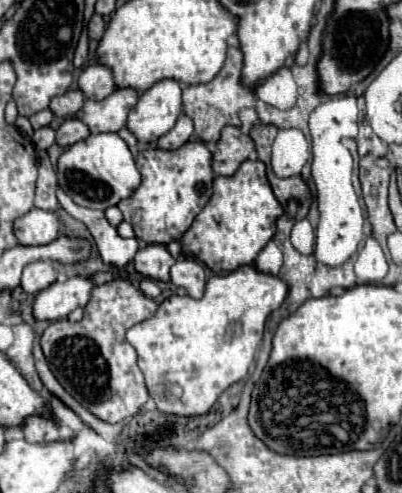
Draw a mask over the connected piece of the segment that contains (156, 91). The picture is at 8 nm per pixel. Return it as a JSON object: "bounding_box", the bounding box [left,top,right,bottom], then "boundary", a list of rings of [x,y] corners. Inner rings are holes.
{"bounding_box":[128,80,182,142],"boundary":[[[160,80],[142,92],[134,112],[128,116],[128,130],[138,142],[154,142],[166,134],[182,114],[182,86],[176,80]]]}

